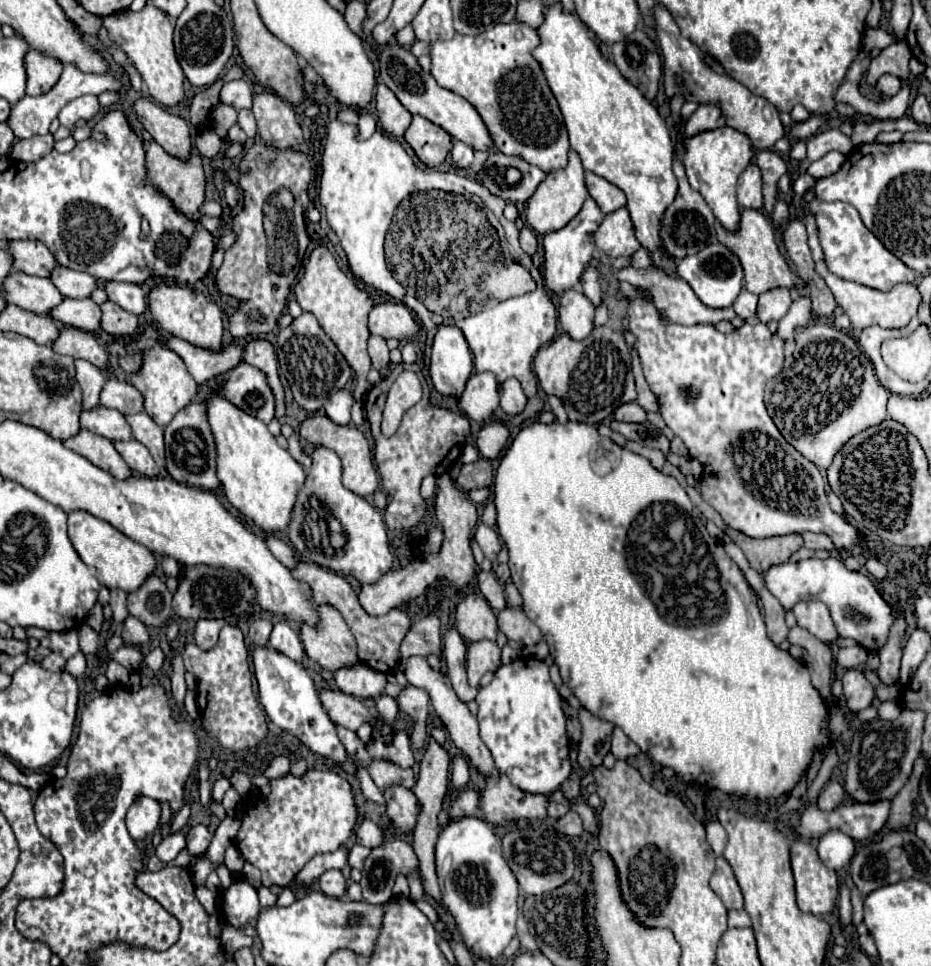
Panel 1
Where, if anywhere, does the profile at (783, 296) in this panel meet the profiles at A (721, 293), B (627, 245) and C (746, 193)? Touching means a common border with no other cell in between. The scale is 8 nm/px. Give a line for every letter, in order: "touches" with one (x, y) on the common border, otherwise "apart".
A: apart
B: apart
C: apart

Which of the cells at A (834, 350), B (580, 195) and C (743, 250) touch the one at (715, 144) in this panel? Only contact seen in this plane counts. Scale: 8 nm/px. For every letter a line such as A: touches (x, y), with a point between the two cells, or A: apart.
A: apart
B: apart
C: touches (727, 228)

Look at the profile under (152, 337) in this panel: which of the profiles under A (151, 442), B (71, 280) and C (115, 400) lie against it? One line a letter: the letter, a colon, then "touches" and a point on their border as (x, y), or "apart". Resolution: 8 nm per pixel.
A: touches (152, 419)
B: apart
C: touches (131, 384)

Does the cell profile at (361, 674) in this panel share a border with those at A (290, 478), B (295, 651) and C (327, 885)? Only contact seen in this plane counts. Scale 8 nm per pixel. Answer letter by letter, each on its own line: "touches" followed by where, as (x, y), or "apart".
A: apart
B: apart
C: apart

